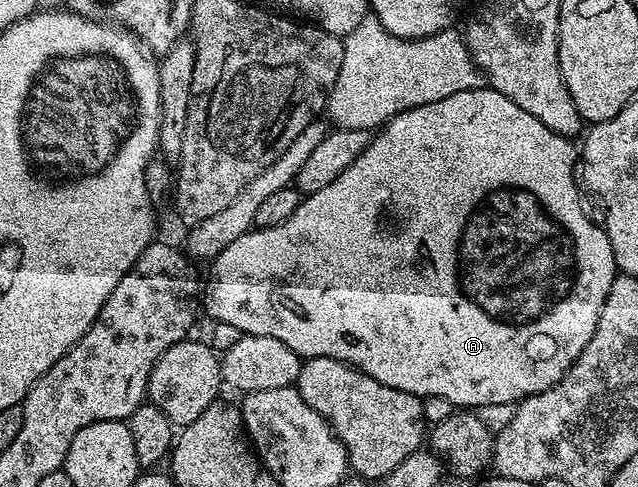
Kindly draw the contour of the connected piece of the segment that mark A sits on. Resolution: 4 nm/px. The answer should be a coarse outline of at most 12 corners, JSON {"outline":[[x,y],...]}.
{"outline":[[401,112],[204,311],[461,410],[555,386],[619,274],[575,148]]}

